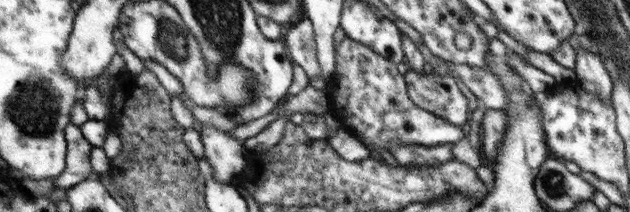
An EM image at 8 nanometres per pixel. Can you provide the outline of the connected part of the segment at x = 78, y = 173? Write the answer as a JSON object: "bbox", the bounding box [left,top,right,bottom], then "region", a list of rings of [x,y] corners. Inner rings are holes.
{"bbox":[55,124,93,189],"region":[[[70,124],[66,128],[68,138],[68,167],[65,173],[56,178],[55,188],[69,189],[71,186],[93,176],[90,155],[93,149],[90,142],[82,135],[80,128]]]}

